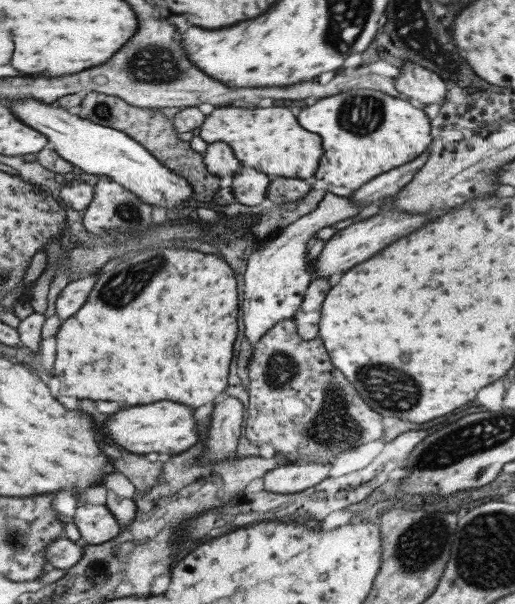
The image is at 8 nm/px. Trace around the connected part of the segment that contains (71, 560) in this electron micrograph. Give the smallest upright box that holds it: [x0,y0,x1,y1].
[44,537,84,570]

